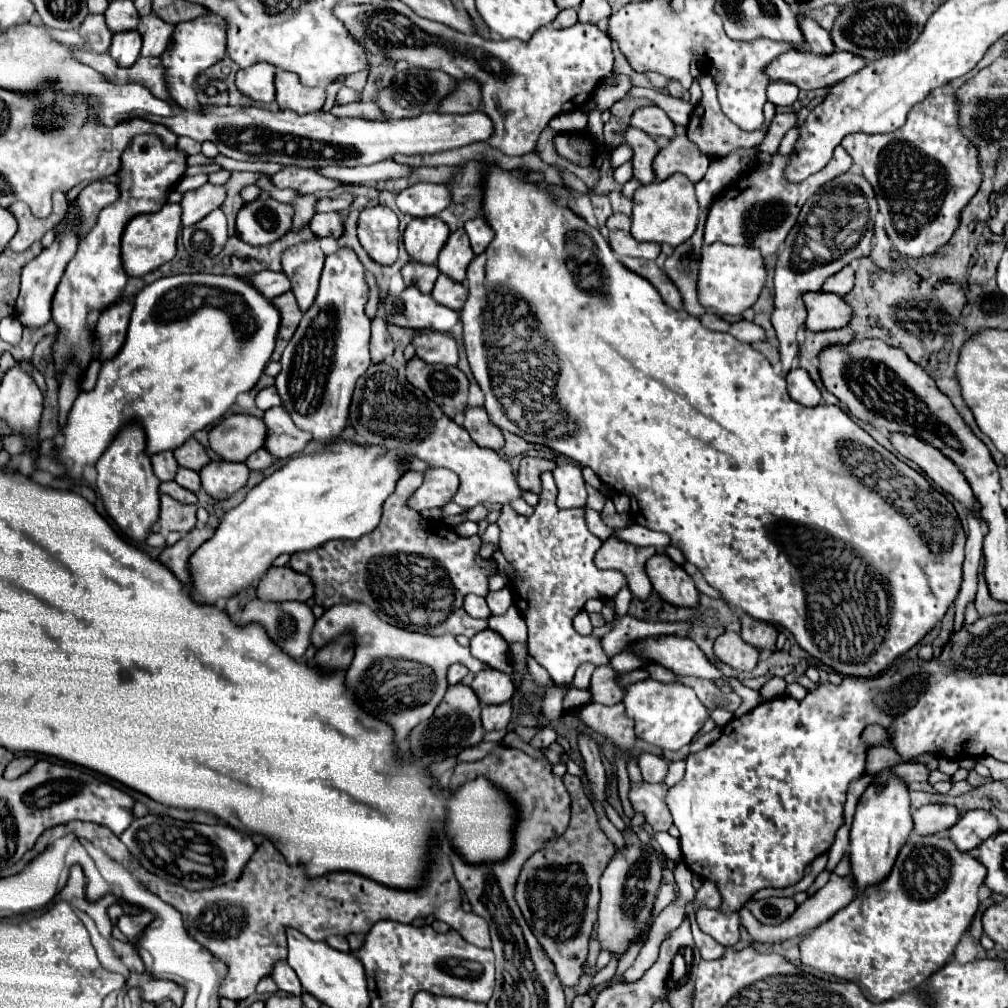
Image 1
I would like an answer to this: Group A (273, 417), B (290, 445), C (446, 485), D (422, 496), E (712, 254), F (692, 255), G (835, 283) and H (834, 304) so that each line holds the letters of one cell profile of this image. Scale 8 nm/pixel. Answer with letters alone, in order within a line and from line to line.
A B
C D
E
F
G
H

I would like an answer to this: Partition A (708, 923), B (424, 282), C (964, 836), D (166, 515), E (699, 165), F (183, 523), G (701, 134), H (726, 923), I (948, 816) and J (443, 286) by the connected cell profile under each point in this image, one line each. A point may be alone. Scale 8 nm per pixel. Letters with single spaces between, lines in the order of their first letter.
A H
B
C
D F
E
G
I
J

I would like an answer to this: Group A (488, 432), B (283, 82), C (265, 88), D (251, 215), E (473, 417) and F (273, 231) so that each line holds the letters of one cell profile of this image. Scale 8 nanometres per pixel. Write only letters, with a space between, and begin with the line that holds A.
A E
B
C
D F

